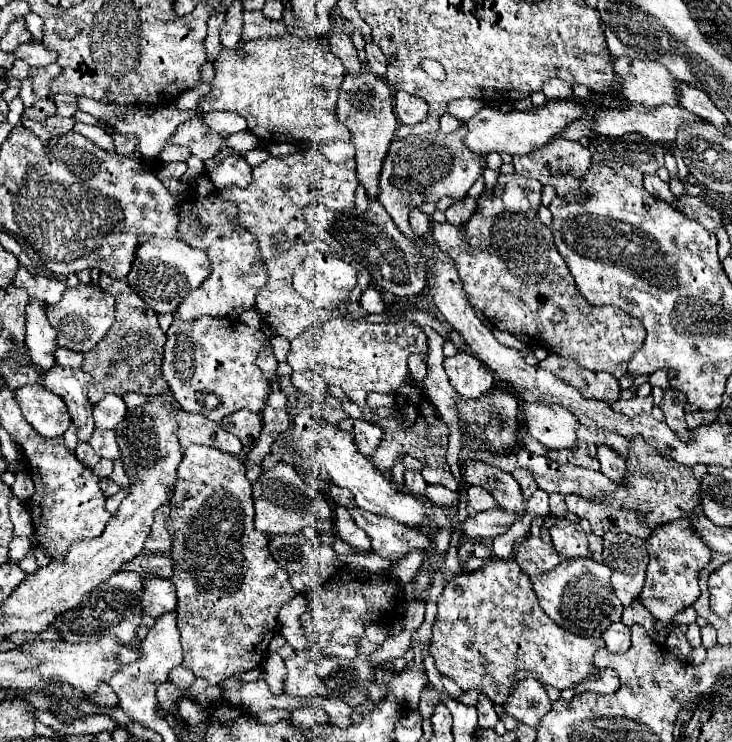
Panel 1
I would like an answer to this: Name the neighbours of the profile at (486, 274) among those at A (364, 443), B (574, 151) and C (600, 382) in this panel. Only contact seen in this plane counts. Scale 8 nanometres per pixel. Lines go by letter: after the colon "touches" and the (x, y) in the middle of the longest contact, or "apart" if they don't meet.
A: apart
B: touches (529, 178)
C: touches (584, 367)

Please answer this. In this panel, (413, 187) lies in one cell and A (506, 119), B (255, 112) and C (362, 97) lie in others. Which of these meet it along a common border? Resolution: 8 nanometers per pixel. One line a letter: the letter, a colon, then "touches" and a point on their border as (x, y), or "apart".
A: touches (467, 146)
B: apart
C: touches (381, 167)

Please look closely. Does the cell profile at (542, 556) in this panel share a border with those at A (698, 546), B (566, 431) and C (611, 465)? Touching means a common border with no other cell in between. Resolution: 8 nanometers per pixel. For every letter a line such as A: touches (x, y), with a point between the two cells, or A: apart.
A: apart
B: apart
C: apart

